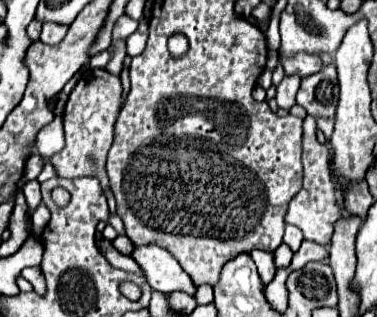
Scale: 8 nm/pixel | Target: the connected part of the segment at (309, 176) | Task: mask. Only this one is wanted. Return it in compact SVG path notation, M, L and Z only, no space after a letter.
M307 116L303 122L303 188L291 198L289 210L285 214L285 222L299 226L304 233L304 239L313 240L317 244L329 244L333 236L333 224L339 220L339 208L335 206L333 182L329 176L329 148L317 142L317 126L315 118Z

